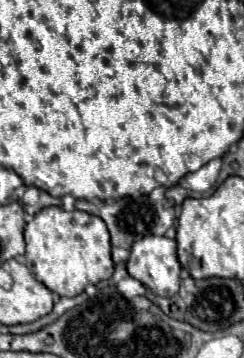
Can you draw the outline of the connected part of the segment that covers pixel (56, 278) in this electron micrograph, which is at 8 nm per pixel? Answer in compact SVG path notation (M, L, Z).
M50 206L32 216L24 228L26 242L26 266L48 290L58 296L76 296L84 292L88 284L98 284L114 274L110 258L110 236L106 224L98 216L74 210L64 212L58 206Z

